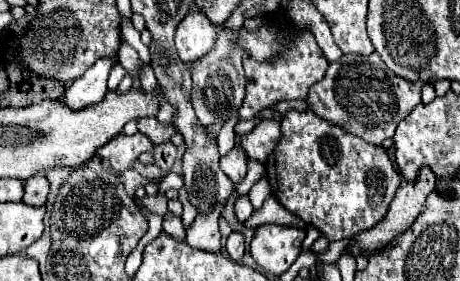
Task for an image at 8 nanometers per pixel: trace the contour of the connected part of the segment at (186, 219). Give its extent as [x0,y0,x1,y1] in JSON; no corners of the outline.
[180,187,196,227]

